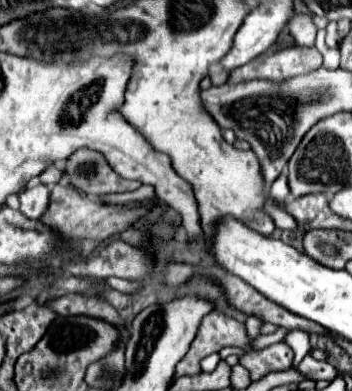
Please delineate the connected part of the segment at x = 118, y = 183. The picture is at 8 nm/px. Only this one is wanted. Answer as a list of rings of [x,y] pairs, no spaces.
[[[78,149],[70,159],[66,159],[64,173],[70,177],[70,183],[78,183],[78,191],[84,195],[104,195],[104,193],[122,193],[122,191],[134,191],[140,187],[138,181],[126,181],[122,179],[106,161],[106,157],[94,149]]]

